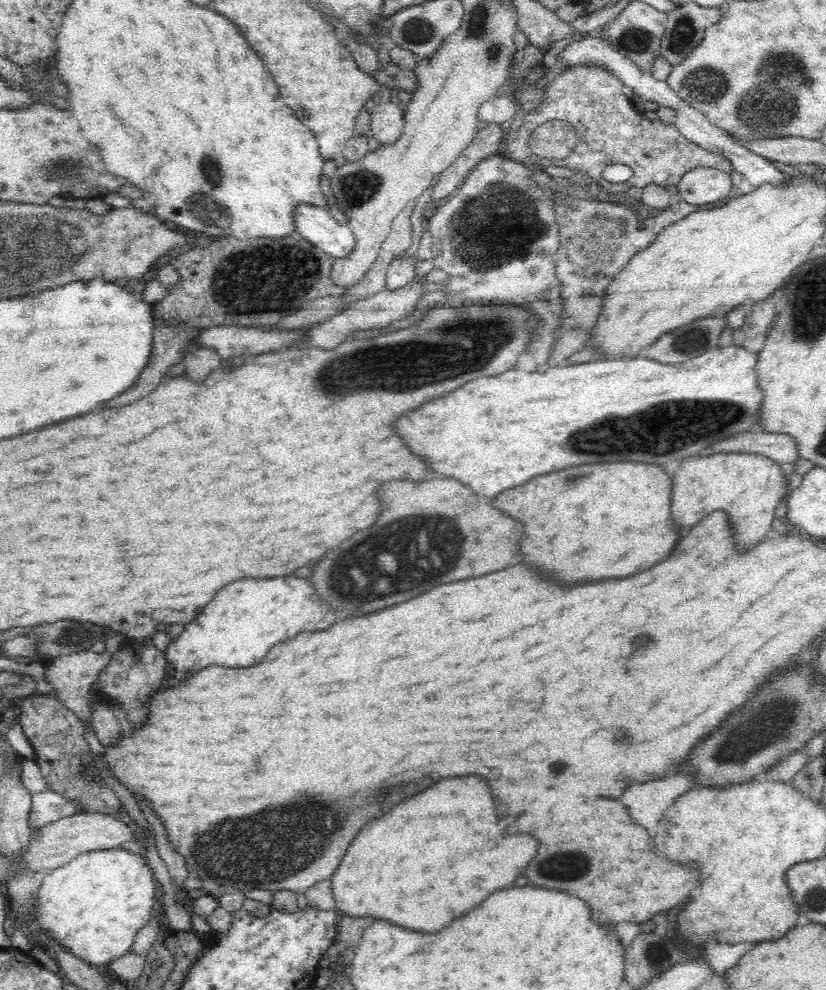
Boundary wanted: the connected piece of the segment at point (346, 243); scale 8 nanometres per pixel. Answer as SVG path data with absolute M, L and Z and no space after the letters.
M300 203L295 206L295 232L306 239L308 242L312 243L314 246L324 250L324 252L328 253L328 255L332 258L340 259L346 258L350 255L352 250L354 250L356 239L353 235L353 232L350 230L350 227L346 222L340 222L338 219L330 216L328 210L312 206L306 203Z

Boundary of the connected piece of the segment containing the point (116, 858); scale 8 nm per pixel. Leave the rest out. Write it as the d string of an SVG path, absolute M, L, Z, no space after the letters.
M118 847L115 849L85 852L84 854L77 856L72 862L64 865L65 866L62 866L61 868L56 868L55 870L50 871L46 876L40 876L40 888L38 888L38 892L36 892L34 906L32 906L32 911L34 911L34 918L32 918L32 921L36 923L38 929L44 931L46 937L52 937L56 943L60 943L62 947L66 947L70 953L75 954L80 957L80 959L98 967L99 969L105 968L110 962L112 962L112 960L116 960L116 958L120 958L121 956L130 953L130 950L132 950L132 944L134 944L134 938L136 938L136 932L138 932L143 926L146 926L148 921L154 915L157 903L155 900L156 881L152 870L148 865L148 859L144 857L143 852L135 854L125 850L123 847Z

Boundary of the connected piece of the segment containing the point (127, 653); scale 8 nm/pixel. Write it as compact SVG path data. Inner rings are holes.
M151 638L144 640L127 639L120 652L111 656L110 662L98 676L98 686L104 694L112 696L118 704L124 716L128 718L130 726L142 726L148 716L148 700L154 696L154 692L160 688L160 682L164 680L166 672L165 653L161 653L152 643Z

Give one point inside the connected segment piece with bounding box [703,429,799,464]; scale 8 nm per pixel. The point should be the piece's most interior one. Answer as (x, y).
(779, 447)

